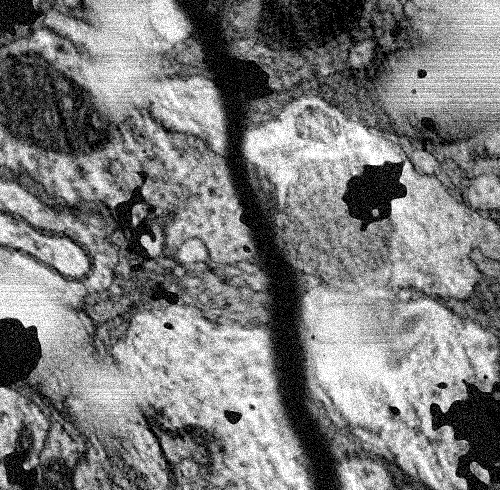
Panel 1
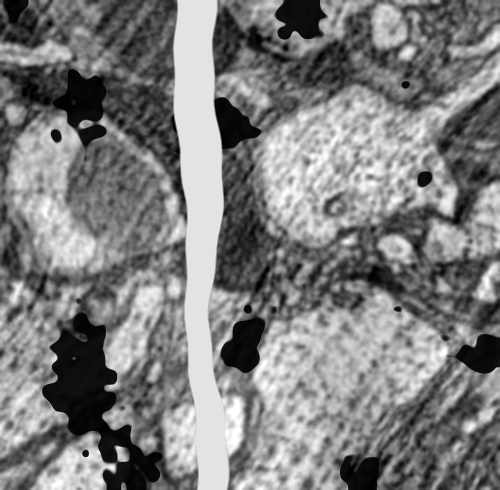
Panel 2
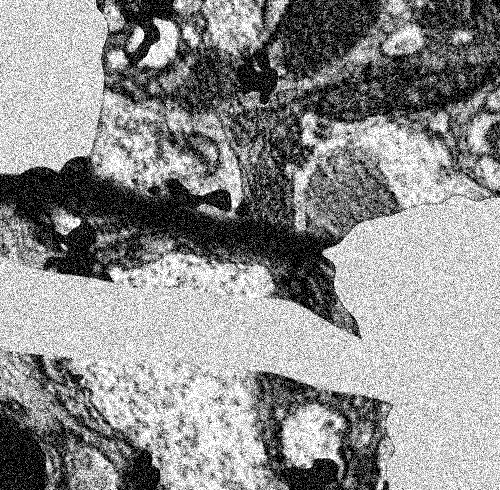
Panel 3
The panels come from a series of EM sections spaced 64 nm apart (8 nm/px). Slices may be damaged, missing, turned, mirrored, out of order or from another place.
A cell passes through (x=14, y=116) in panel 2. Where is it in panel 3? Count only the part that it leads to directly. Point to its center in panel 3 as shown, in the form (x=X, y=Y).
(x=438, y=122)

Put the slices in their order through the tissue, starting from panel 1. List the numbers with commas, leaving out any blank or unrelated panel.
1, 3, 2

